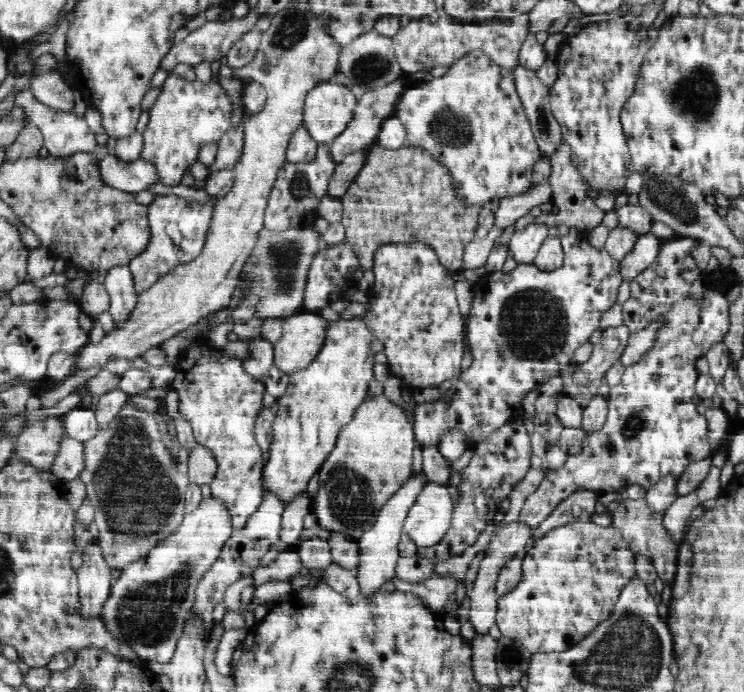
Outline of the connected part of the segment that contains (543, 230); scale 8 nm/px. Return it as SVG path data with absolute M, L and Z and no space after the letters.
M532 221L522 233L514 234L508 246L513 252L517 263L532 263L536 258L539 248L544 244L548 236L549 227L546 224Z

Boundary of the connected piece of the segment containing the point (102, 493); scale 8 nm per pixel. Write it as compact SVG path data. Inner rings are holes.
M130 403L124 405L120 414L116 415L116 418L112 420L109 427L106 429L100 428L100 432L98 432L96 438L84 442L83 446L85 447L85 469L81 472L79 477L87 486L87 494L89 494L91 501L96 506L95 522L98 526L99 536L95 541L100 547L102 556L106 559L106 562L112 567L121 570L129 562L134 562L134 560L146 556L150 549L153 549L154 546L156 546L161 540L164 540L164 538L174 534L177 531L177 528L181 525L183 508L186 504L185 493L189 488L189 468L187 465L189 454L177 440L177 434L175 433L175 426L172 418L168 418L167 416L162 418L157 415L157 413L141 411Z

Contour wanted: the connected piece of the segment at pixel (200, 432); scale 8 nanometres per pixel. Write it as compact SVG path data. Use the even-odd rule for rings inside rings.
M207 335L193 339L174 367L176 376L171 386L178 394L178 414L174 418L184 418L192 428L198 448L206 449L210 457L214 457L215 475L209 484L211 497L226 507L232 527L242 527L246 518L258 510L259 503L262 502L262 451L255 436L257 418L265 409L266 383L262 377L256 378L245 369L244 358L222 352L222 347L213 346Z

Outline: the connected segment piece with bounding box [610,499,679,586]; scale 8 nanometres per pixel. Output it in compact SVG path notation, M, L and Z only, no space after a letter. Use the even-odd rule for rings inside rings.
M619 499L618 507L610 515L612 517L612 527L620 530L628 549L634 554L650 556L657 570L659 584L662 586L671 585L676 575L679 547L670 541L670 536L662 529L663 512L656 514L652 509L648 509L645 499Z

